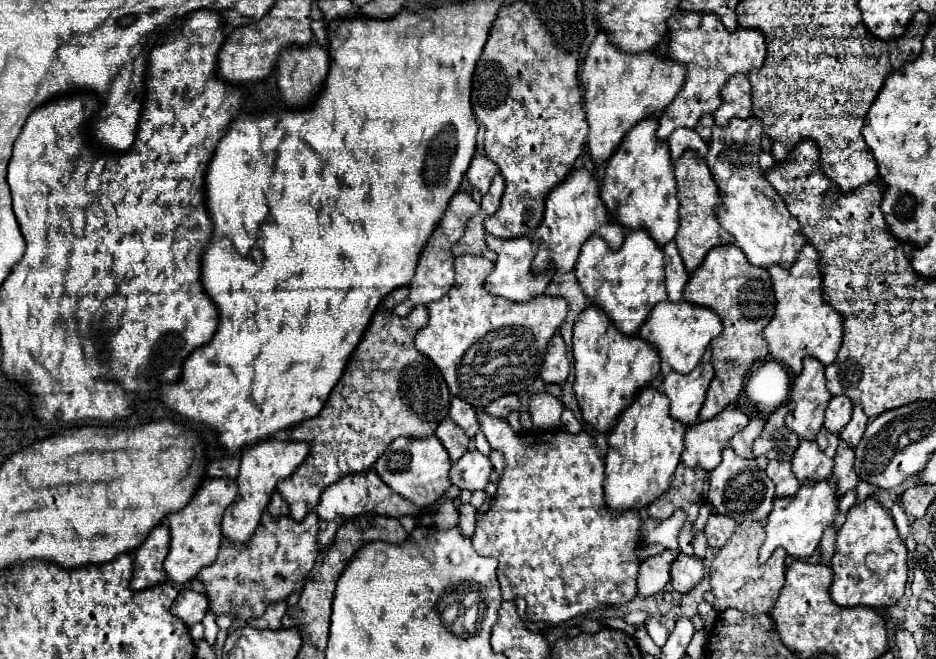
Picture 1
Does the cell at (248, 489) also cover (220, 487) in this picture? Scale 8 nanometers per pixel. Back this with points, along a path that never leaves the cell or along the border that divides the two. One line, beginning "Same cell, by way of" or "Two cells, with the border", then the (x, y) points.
Two cells, with the border (223, 538), (221, 530), (222, 519), (225, 517), (226, 509), (236, 500), (239, 491), (236, 479)

